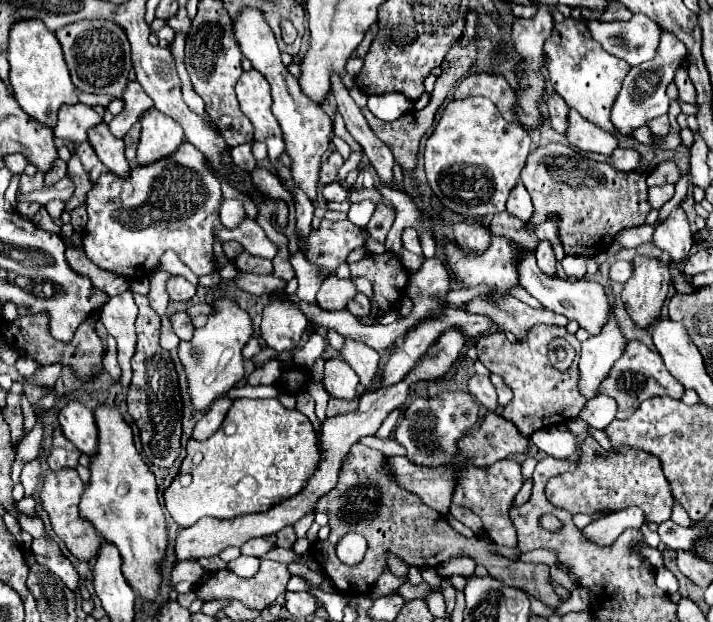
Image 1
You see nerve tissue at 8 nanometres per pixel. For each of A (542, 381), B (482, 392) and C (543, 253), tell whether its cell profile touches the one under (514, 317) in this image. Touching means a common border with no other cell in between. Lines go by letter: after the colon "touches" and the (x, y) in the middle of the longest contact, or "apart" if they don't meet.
A: touches (536, 325)
B: apart
C: apart

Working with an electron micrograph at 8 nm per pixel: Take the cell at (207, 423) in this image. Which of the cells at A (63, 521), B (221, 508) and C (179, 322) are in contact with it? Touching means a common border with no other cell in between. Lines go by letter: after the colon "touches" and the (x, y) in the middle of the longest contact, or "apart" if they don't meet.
A: apart
B: touches (208, 437)
C: apart

